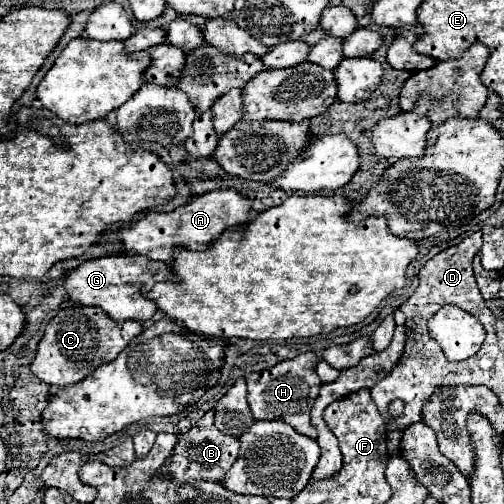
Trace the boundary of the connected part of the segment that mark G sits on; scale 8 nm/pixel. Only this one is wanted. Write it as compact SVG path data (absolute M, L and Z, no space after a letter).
M101 256L85 260L81 266L69 270L65 274L65 290L67 296L83 306L99 306L103 308L113 320L149 320L157 306L155 302L141 296L139 286L153 286L161 280L173 280L171 270L163 262L155 262L145 256Z

